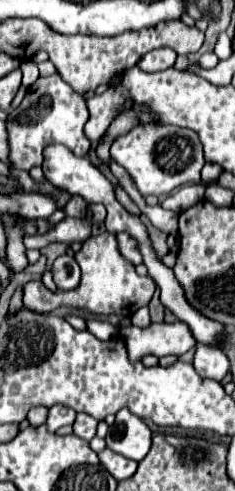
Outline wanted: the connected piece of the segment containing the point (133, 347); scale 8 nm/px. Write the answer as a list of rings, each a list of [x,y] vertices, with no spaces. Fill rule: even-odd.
[[[181,321],[175,323],[151,323],[147,329],[141,327],[125,327],[121,329],[121,337],[127,343],[129,359],[139,361],[143,355],[177,355],[181,357],[189,349],[197,347],[193,333],[189,335],[189,327]]]

